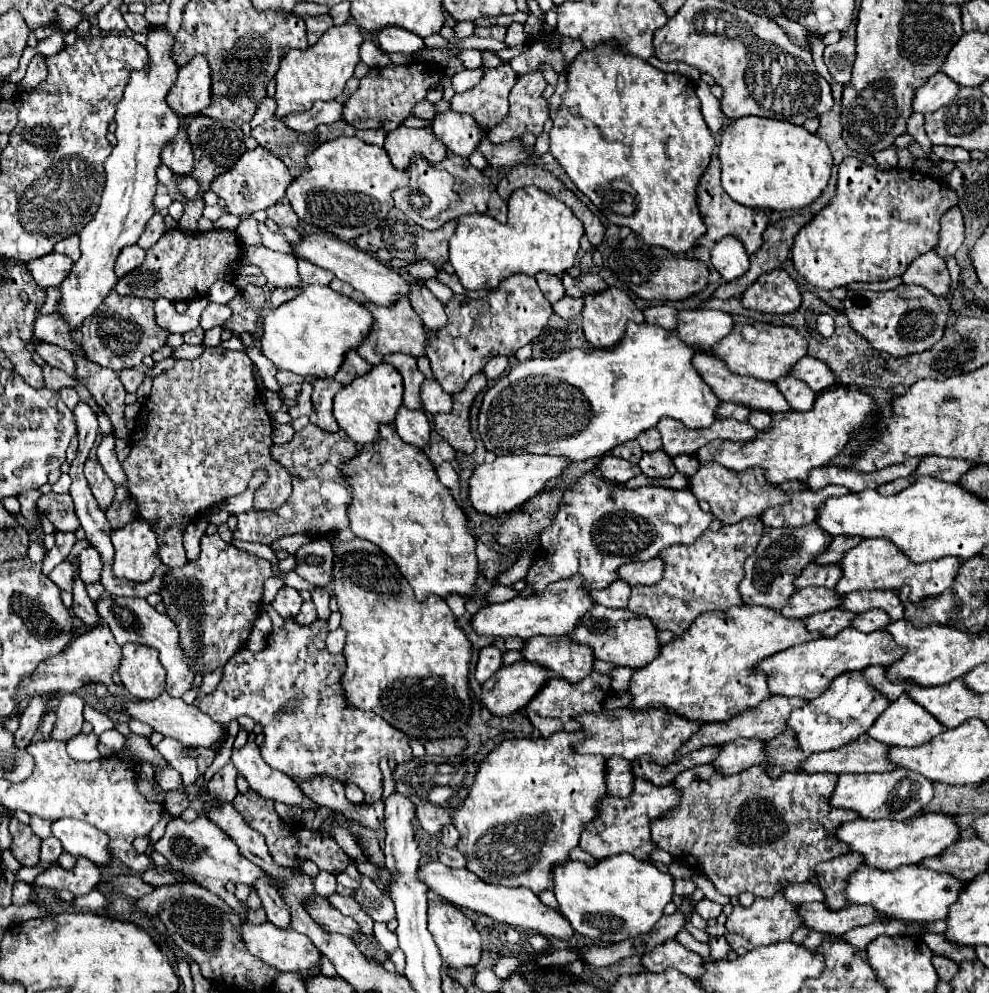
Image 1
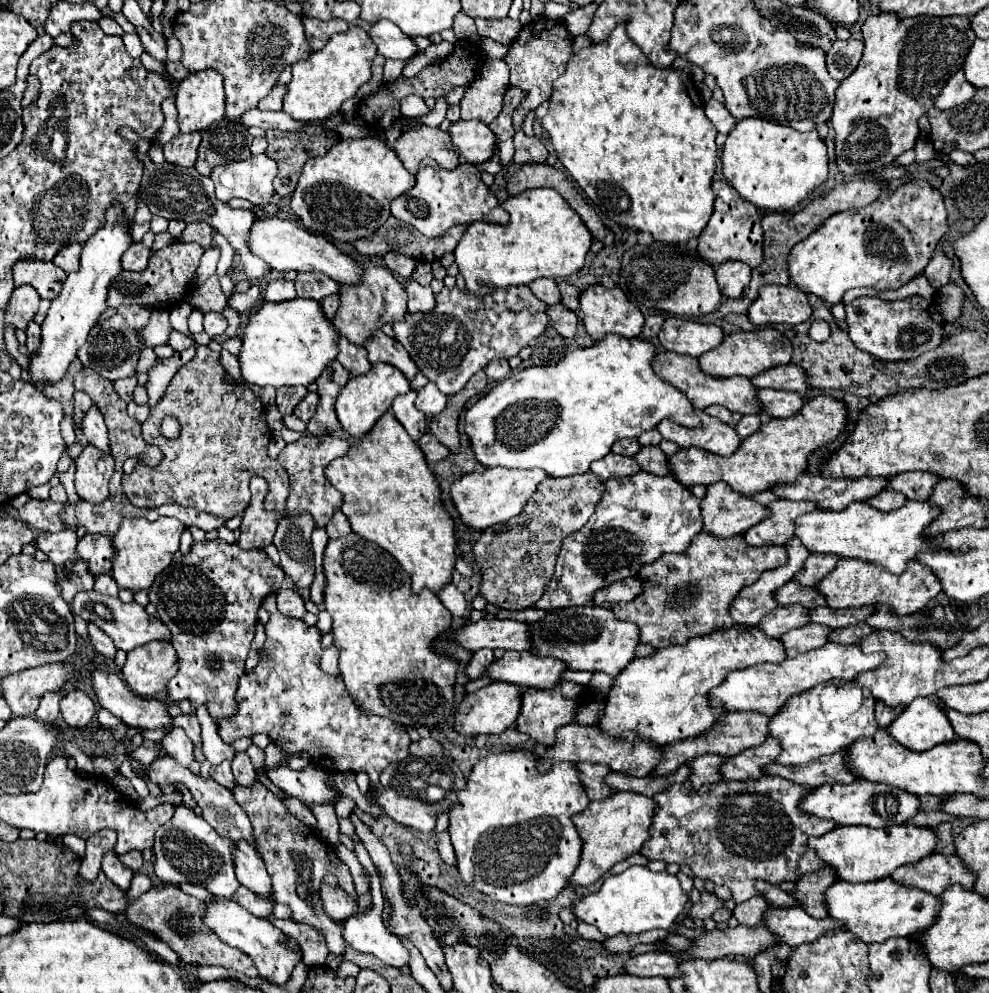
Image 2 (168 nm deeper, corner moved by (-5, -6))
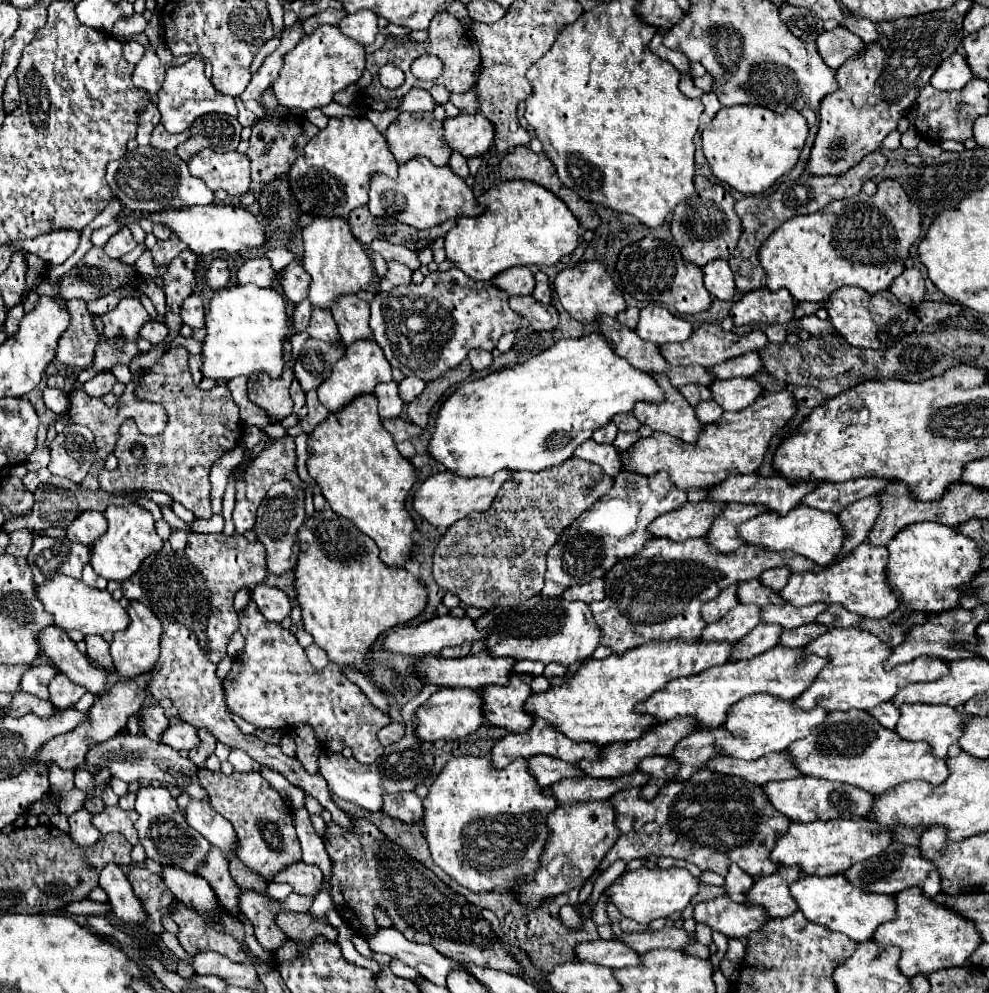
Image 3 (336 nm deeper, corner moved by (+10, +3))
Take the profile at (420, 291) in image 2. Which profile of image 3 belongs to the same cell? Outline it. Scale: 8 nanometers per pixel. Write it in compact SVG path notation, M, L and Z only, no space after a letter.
M387 263L389 271L381 279L381 289L383 291L393 291L399 285L409 285L411 283L411 269L407 269L401 263Z

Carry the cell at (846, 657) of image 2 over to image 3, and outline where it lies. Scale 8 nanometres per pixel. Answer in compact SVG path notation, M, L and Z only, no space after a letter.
M777 645L757 657L743 659L743 661L729 661L725 665L711 667L699 675L675 679L669 683L669 687L651 695L639 707L639 711L647 711L659 721L693 715L703 729L713 729L713 727L721 727L723 721L727 719L729 707L747 695L771 693L781 699L799 697L809 685L813 685L819 671L827 665L829 665L829 657L817 657L817 655L805 653L803 647Z

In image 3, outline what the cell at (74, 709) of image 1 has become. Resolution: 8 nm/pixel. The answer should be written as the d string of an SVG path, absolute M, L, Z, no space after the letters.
M63 673L55 675L49 683L49 701L59 709L71 709L85 695L85 689L69 681Z

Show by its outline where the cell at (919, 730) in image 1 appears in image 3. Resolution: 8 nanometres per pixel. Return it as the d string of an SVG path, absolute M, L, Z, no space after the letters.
M901 703L897 735L907 741L927 741L937 757L947 757L947 749L963 731L963 715L951 707L929 707L925 703Z

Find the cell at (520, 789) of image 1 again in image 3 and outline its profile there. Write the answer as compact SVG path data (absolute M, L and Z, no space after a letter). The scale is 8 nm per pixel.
M459 755L451 757L437 779L431 783L423 807L423 835L429 843L431 857L451 879L471 891L509 891L521 883L533 881L535 873L539 871L541 855L551 833L547 815L557 807L557 799L543 793L543 787L529 771L527 759L515 759L511 765L495 769L487 757Z

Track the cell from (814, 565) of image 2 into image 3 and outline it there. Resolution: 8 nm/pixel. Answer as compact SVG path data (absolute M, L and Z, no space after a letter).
M781 565L777 569L769 569L767 573L763 573L761 581L765 581L767 587L773 587L773 591L781 591L787 585L789 575L791 575L791 569L785 567L785 565Z

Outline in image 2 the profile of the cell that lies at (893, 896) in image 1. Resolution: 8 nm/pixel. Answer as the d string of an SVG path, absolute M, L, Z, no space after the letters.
M882 878L876 882L850 884L850 882L834 882L824 892L828 916L842 922L846 930L850 930L864 944L886 942L888 938L912 936L918 930L928 928L940 910L940 900L928 892L918 888L906 888L890 878Z

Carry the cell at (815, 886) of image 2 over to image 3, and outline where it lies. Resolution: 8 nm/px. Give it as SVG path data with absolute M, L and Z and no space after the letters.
M779 867L777 873L761 877L753 883L747 903L763 905L771 917L787 917L797 911L797 903L789 891L789 885L801 877L801 867Z

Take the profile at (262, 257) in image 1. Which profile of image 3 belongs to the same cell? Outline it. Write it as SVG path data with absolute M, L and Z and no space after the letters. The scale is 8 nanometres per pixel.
M151 145L127 151L121 159L109 163L107 183L123 205L127 205L131 211L147 215L167 211L169 207L193 207L217 203L215 193L205 185L205 181L189 173L187 163L181 161L177 153L153 149Z

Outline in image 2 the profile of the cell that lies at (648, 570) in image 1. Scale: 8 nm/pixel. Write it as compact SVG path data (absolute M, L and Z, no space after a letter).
M636 576L624 578L620 582L610 584L610 586L602 588L600 592L596 592L594 604L608 606L608 604L616 604L616 602L630 602L640 594L640 588L642 588L642 582Z

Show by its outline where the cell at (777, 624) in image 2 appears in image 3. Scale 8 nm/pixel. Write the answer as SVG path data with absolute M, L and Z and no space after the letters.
M741 603L729 611L723 619L705 627L703 639L715 641L739 641L761 621L761 607Z

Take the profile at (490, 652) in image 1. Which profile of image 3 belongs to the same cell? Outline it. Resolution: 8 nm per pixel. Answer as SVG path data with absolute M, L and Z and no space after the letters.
M461 643L457 647L445 647L441 651L441 657L465 657L471 653L471 645L469 643Z

